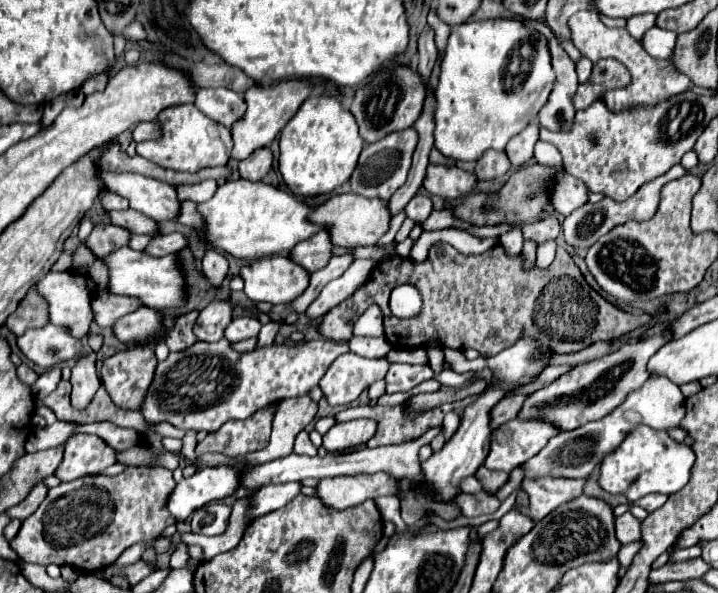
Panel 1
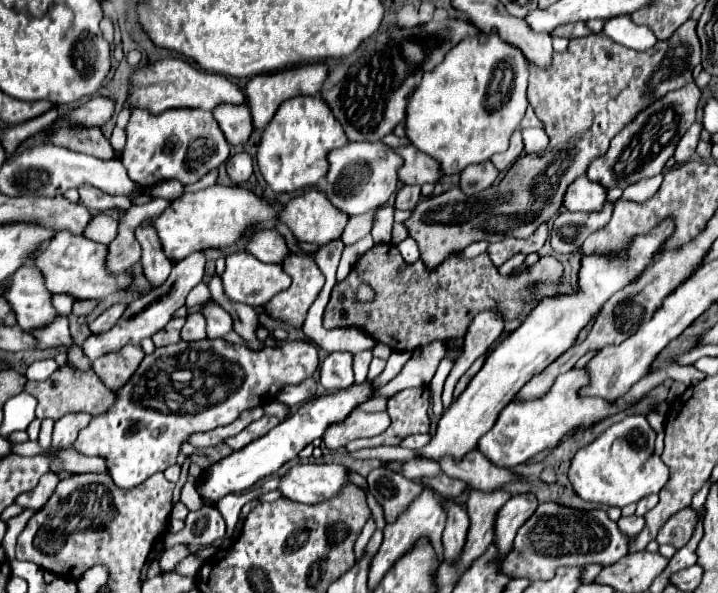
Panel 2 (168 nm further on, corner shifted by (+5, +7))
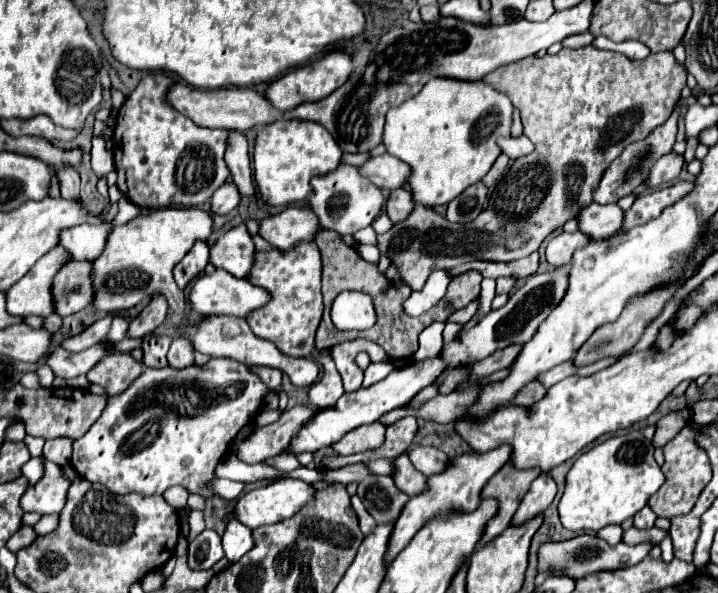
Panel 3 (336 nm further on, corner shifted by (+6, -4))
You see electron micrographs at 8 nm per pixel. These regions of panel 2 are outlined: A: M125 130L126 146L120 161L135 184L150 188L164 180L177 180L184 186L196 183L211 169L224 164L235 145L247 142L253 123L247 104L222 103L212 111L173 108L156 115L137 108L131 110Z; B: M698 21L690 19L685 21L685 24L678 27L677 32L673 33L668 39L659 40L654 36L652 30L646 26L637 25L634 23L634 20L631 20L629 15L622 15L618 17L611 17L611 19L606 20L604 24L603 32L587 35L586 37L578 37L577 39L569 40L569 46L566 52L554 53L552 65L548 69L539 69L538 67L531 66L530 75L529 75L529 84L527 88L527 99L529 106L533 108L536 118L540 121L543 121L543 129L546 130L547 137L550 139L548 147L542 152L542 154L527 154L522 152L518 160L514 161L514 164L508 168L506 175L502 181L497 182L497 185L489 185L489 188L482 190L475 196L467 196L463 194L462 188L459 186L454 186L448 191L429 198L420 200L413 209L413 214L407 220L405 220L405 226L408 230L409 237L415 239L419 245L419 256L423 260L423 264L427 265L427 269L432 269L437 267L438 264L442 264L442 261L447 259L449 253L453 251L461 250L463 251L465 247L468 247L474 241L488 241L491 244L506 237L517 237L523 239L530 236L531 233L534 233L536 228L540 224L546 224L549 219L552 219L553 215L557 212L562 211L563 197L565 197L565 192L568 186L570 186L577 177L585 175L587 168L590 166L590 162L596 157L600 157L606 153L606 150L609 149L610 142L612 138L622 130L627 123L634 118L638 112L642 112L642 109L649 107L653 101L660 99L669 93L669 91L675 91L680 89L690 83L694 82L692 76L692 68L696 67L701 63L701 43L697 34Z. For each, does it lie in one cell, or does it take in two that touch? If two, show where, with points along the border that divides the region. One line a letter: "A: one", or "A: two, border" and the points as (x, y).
A: two, border (211, 111), (211, 115), (232, 148)
B: two, border (602, 32), (617, 43), (639, 51), (649, 48), (658, 39)

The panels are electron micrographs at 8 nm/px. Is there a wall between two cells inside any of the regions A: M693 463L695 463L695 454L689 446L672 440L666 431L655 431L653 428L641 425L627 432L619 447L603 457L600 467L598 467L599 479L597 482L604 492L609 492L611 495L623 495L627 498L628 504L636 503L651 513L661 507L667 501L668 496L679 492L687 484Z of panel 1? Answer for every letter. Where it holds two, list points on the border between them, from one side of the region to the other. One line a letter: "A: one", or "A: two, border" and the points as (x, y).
A: two, border (666, 497), (655, 492), (645, 495), (636, 503)

